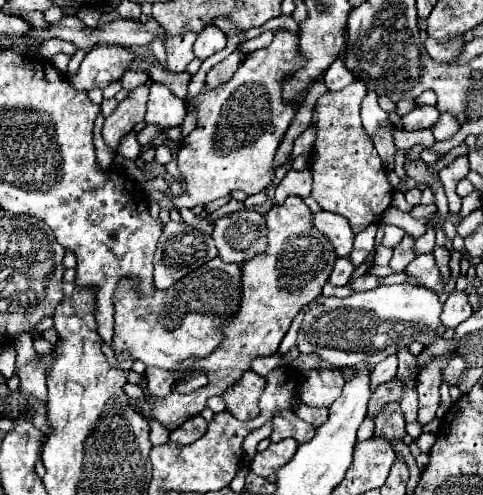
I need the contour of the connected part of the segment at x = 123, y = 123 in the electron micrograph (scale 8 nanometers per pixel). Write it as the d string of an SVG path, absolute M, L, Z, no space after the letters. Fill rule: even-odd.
M138 86L130 92L130 96L126 100L122 100L118 104L118 108L112 112L112 116L106 118L104 128L102 128L102 136L110 148L116 148L120 138L124 134L128 134L134 128L134 124L144 120L146 98L148 98L146 86Z

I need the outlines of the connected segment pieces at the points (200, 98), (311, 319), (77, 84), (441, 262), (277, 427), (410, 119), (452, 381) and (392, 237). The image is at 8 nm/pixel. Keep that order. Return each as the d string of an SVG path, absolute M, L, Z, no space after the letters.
M286 30L276 32L272 44L268 48L250 52L228 82L220 84L216 90L198 94L188 104L188 110L192 110L194 106L198 108L198 128L192 130L182 140L178 150L178 170L186 180L186 192L178 198L174 196L170 198L176 208L194 208L198 204L204 206L234 190L244 190L246 194L258 194L274 180L274 170L272 170L274 154L294 114L298 112L296 104L290 104L282 98L282 82L290 76L290 72L300 70L304 64L306 64L306 56L302 56L298 50L298 36Z
M408 282L354 292L348 298L326 298L320 294L304 312L296 348L302 354L318 354L322 360L338 368L356 366L360 362L366 362L366 366L372 368L386 356L396 354L400 346L408 346L412 340L430 346L436 338L442 338L446 328L440 324L440 312L442 304L434 290L418 288Z
M96 46L92 48L78 74L68 76L76 90L92 90L92 88L106 88L110 82L122 78L126 70L132 68L136 56L128 48L122 46Z
M435 245L432 254L440 270L442 281L447 284L450 276L450 252L445 247L439 247Z
M280 410L272 416L272 442L280 442L284 438L294 438L296 442L304 444L314 436L314 428L302 422L292 410Z
M414 106L406 116L400 118L400 122L404 130L424 130L424 128L432 128L438 116L440 112L436 106L424 106L424 108Z
M454 356L450 358L450 362L446 364L446 370L442 370L442 378L450 384L450 386L458 386L458 378L460 378L460 372L464 370L464 362L460 356Z
M382 225L384 236L383 245L388 248L393 248L396 244L400 242L405 231L397 226L393 225Z

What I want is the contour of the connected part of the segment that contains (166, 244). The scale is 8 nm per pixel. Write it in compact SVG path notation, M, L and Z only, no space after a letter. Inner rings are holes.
M170 220L166 224L166 228L162 230L162 236L158 240L158 248L154 254L154 284L162 290L170 288L184 274L188 274L192 268L200 268L204 264L204 260L210 262L216 256L218 256L218 252L216 252L214 240L208 234L204 234L188 224L176 224Z

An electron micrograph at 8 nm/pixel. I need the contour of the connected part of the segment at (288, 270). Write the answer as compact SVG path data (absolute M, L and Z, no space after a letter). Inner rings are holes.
M300 196L286 198L284 204L274 204L266 214L266 250L254 260L242 264L242 302L238 314L222 326L222 334L226 334L222 346L214 350L206 358L198 358L198 362L186 362L186 366L178 366L172 370L174 380L188 374L206 374L208 384L190 394L172 392L166 398L148 400L132 400L132 406L146 418L160 422L168 432L176 430L188 418L198 416L206 408L206 400L212 396L224 394L242 374L250 368L250 362L258 356L272 356L278 352L278 346L288 332L292 320L300 312L302 306L310 304L328 282L330 270L336 260L336 252L332 244L312 226L310 208L304 204Z

